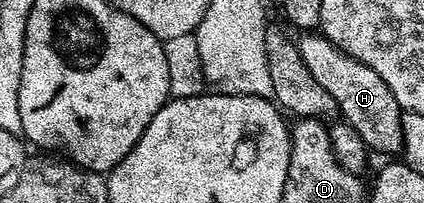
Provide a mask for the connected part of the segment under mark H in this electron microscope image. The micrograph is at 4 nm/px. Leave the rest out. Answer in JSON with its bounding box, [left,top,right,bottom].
[298,33,402,153]

